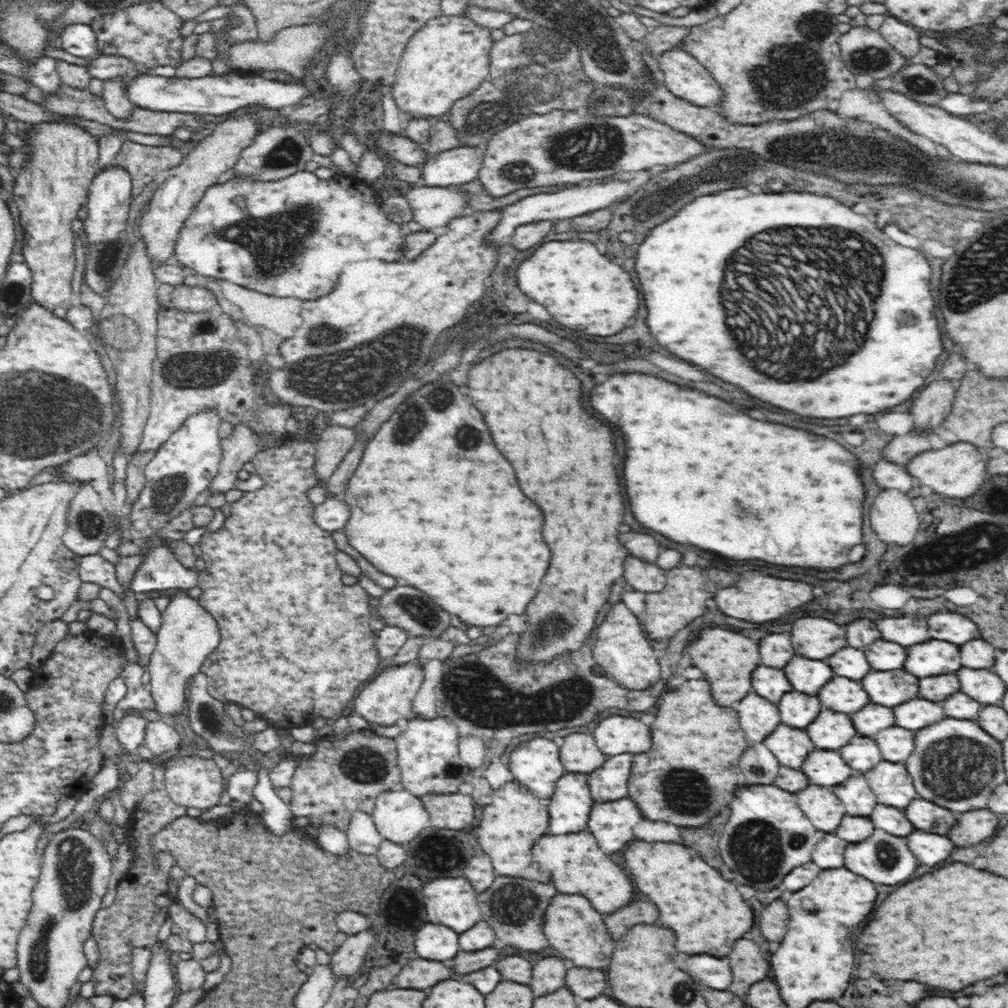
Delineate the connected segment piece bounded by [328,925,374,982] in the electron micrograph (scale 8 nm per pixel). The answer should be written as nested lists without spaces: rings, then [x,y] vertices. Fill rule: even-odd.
[[[371,925],[368,929],[360,931],[348,938],[330,955],[330,969],[334,973],[334,982],[340,979],[353,979],[359,973],[364,963],[364,956],[374,942],[374,930]]]

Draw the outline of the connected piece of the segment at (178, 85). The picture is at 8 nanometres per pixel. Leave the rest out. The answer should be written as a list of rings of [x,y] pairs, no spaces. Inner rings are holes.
[[[228,72],[228,76],[216,76],[214,73],[202,78],[178,78],[164,77],[149,73],[139,73],[132,81],[127,83],[124,95],[128,97],[135,107],[153,111],[192,112],[210,116],[220,116],[248,108],[248,106],[266,106],[266,108],[284,108],[292,104],[300,104],[308,90],[302,84],[282,84],[272,82],[264,78],[240,78],[234,76],[234,72]]]

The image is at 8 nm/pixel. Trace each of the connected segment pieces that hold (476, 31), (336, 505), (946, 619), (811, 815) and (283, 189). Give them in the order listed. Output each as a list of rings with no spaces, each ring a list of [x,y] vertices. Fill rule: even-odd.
[[[439,16],[412,35],[401,56],[395,80],[385,91],[410,120],[442,116],[459,99],[469,97],[489,79],[492,36],[468,17]]]
[[[327,492],[325,500],[314,509],[314,520],[328,532],[343,529],[348,522],[350,508],[345,498]]]
[[[940,612],[928,618],[928,632],[930,638],[946,640],[952,644],[964,644],[972,638],[978,638],[978,626],[956,612]]]
[[[808,785],[795,793],[800,810],[810,819],[818,832],[834,832],[847,814],[844,804],[828,787]]]
[[[298,170],[280,180],[256,180],[251,176],[236,176],[224,183],[216,183],[206,188],[204,196],[196,203],[189,217],[184,221],[182,232],[176,238],[176,258],[184,264],[184,267],[210,278],[211,281],[226,280],[237,286],[279,298],[298,298],[303,302],[317,300],[328,295],[335,288],[339,282],[338,274],[350,260],[379,258],[380,261],[394,262],[404,259],[406,234],[402,233],[400,224],[390,221],[384,215],[381,207],[382,201],[372,185],[364,183],[364,180],[358,181],[352,176],[336,175],[329,180],[324,180],[320,179],[316,173],[307,170]],[[238,199],[244,201],[244,208],[239,205]],[[284,262],[288,264],[288,268],[280,270],[280,266],[284,266]]]

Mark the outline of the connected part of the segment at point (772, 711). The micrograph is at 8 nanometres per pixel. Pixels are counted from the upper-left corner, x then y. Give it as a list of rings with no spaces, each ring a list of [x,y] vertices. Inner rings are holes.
[[[756,692],[748,694],[748,698],[744,698],[744,702],[734,708],[738,712],[740,726],[744,728],[752,744],[762,743],[781,722],[778,706],[758,696]]]

